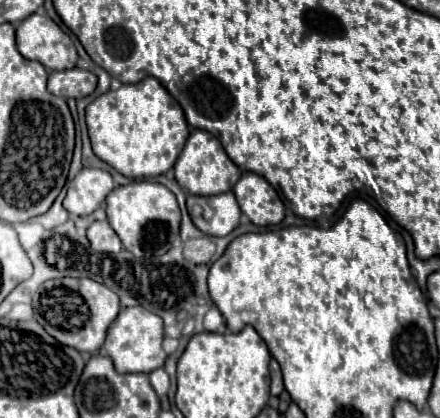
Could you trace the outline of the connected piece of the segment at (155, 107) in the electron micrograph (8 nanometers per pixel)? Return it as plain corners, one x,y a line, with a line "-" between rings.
154,77
96,97
86,107
86,125
96,157
130,179
158,177
172,169
190,131
182,107

